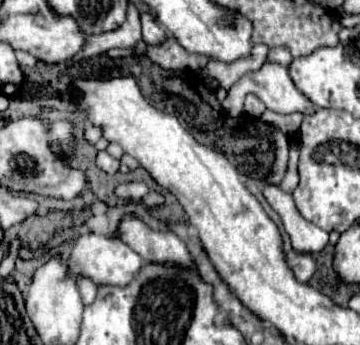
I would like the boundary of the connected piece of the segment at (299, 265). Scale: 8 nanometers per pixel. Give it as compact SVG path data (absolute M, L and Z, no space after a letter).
M305 253L289 255L287 257L287 265L291 267L291 271L293 271L293 275L295 275L295 279L299 283L307 283L309 277L315 273L315 261Z

